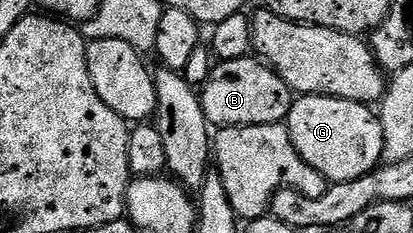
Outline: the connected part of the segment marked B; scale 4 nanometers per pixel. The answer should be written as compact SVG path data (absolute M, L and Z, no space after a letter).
M254 55L224 60L211 69L211 77L201 86L201 99L208 125L220 128L282 124L291 113L293 93L271 65Z

